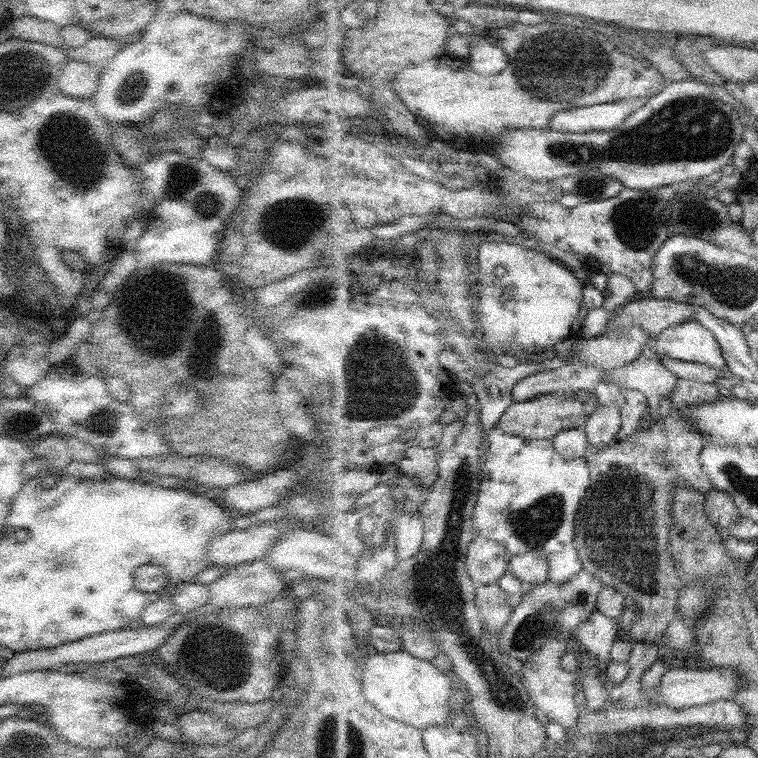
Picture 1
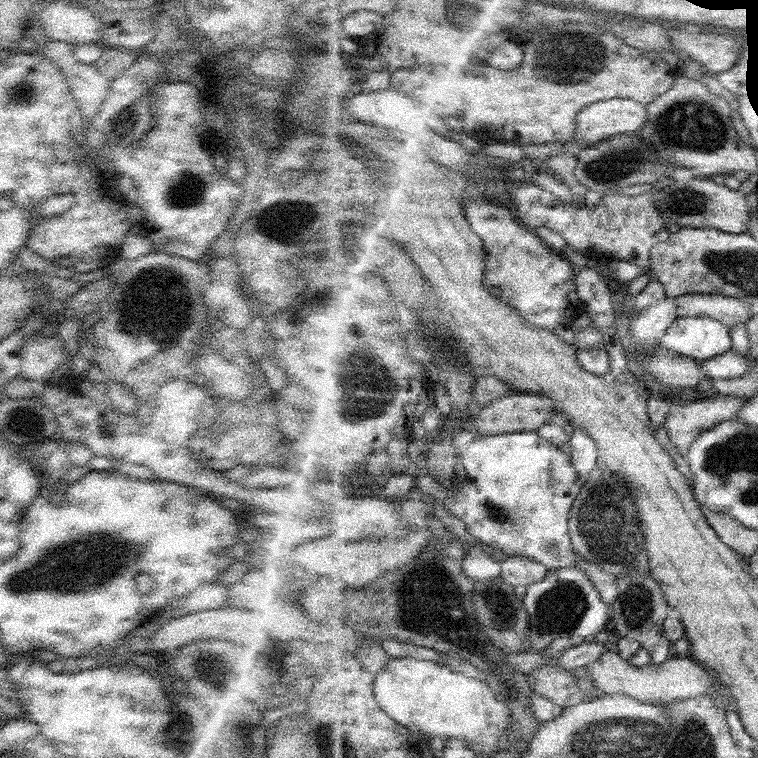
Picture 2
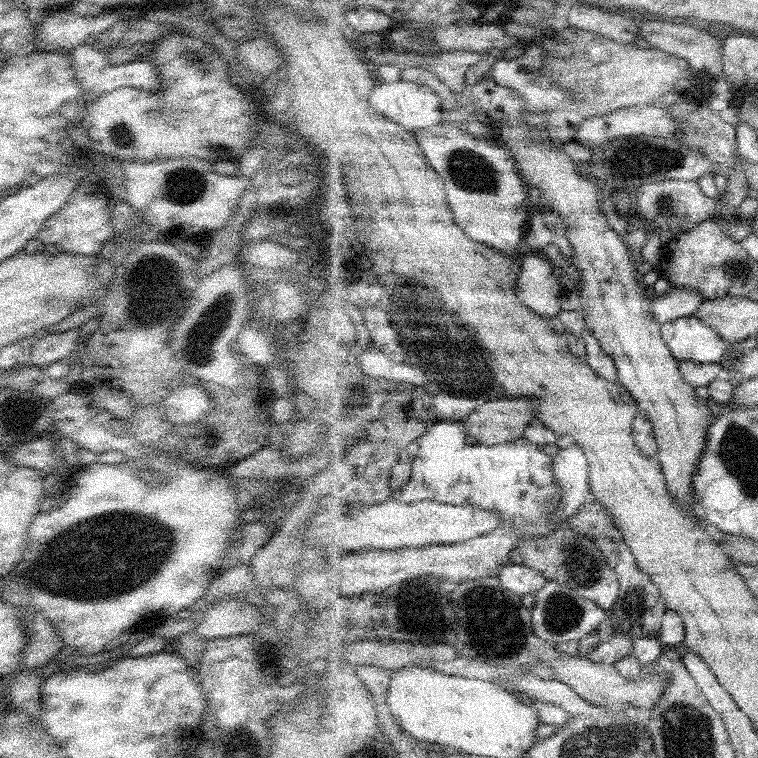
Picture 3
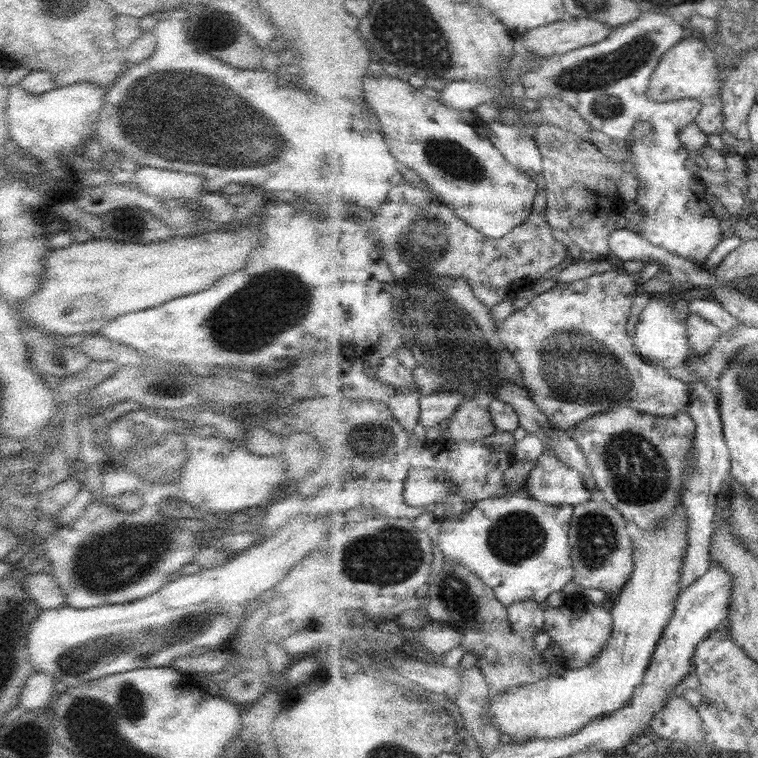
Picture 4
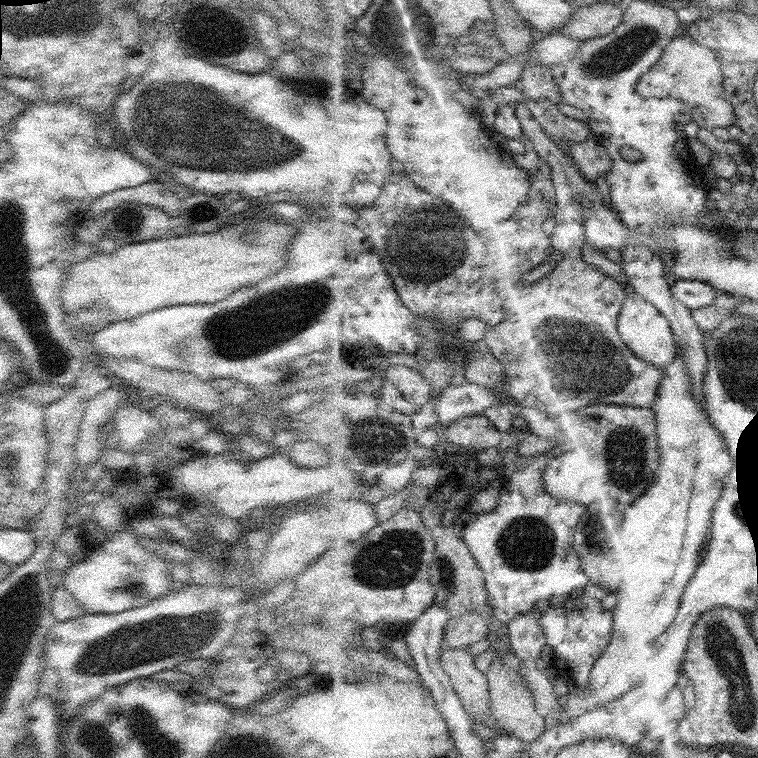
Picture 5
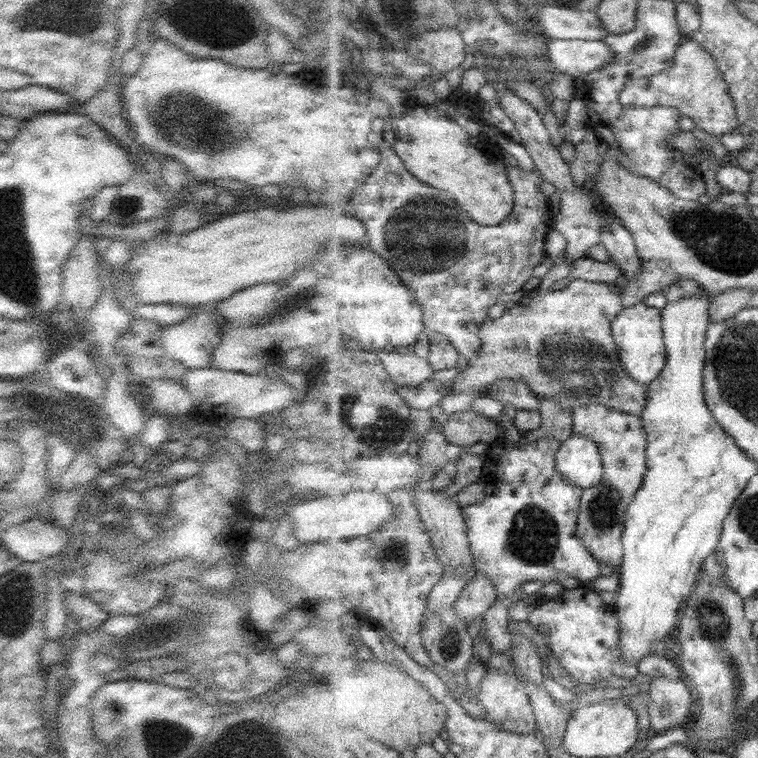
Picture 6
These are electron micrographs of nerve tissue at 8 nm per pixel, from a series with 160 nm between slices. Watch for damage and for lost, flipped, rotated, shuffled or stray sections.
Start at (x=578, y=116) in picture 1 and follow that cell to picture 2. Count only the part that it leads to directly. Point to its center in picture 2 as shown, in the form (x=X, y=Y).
(x=601, y=121)

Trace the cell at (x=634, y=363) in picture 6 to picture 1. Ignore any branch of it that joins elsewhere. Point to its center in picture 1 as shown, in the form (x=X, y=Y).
(x=694, y=343)

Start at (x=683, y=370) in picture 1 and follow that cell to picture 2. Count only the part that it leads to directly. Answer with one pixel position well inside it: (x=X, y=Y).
(x=729, y=365)

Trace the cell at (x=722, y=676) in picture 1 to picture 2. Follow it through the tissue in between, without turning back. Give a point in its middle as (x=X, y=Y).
(x=681, y=678)

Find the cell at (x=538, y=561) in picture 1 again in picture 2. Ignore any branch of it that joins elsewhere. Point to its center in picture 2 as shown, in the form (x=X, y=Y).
(x=521, y=571)

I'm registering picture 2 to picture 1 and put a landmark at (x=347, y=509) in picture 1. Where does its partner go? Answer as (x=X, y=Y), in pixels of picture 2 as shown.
(x=346, y=511)

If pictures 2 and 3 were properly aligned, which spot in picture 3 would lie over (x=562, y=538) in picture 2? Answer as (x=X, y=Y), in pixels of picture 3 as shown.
(x=560, y=543)

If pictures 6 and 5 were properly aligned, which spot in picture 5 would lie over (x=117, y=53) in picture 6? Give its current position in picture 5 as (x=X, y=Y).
(x=119, y=60)

